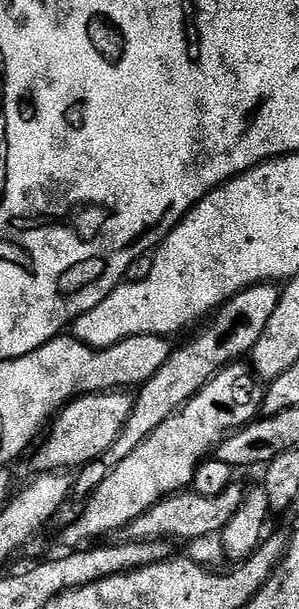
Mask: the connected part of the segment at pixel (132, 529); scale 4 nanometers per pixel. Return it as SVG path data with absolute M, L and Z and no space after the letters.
M241 483L230 484L220 494L196 494L192 490L183 490L173 496L163 496L154 505L144 510L138 518L132 518L124 529L128 540L202 540L205 536L217 537L224 526L228 526L228 518L242 505L244 488Z

